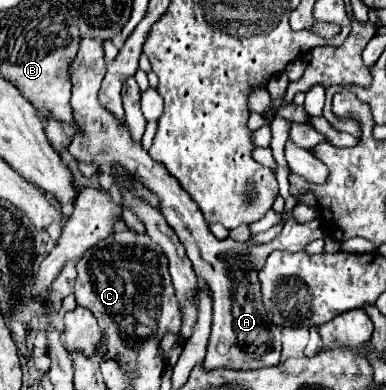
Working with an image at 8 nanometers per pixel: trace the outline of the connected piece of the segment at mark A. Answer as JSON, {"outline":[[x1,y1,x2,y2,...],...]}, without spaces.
{"outline":[[82,38,80,50,76,60,72,62,72,108,74,118,80,124,80,130,74,134,74,140,70,144,70,154,76,160,82,162,96,162,102,166,104,172,110,170,110,164,124,166,130,174,136,176,146,188,150,188,154,194,160,196,162,214,166,222,174,228,180,242,186,246,186,254,196,270,198,278,204,278,204,282,212,290,214,298,214,320,212,320,212,334,208,340,208,352,204,360,204,368,234,368,234,370,246,370,246,368,262,368,262,366,276,366,280,364,280,326,272,324,268,318,268,312,264,310,264,304,260,302,260,280,258,272,260,266,264,266,268,254,272,250,288,250,298,252,304,250,308,242,314,238,326,238,326,232,322,228,320,220,300,224,292,216,288,218,288,224,284,224,284,230,268,244,254,244,250,240,236,242,232,238,216,240,210,228,206,226,200,208,196,202,180,190,178,182,168,174,168,170,154,162,148,152,142,148,140,142,132,142,132,136,128,134,128,126,122,122,116,122,104,106,98,102,98,90,106,74,106,62,104,62,104,50,102,44,90,38]]}

